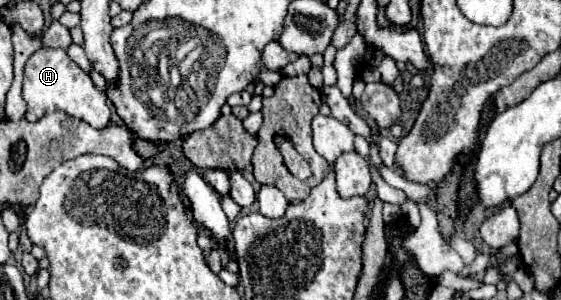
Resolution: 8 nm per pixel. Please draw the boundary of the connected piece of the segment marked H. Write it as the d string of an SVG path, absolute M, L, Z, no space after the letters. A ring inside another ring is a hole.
M42 47L38 49L24 67L24 87L22 97L28 105L26 121L38 121L40 117L54 113L54 111L66 111L68 115L86 121L88 125L102 129L110 123L110 109L106 103L106 95L92 83L90 75L82 71L66 53L66 49L60 47Z

